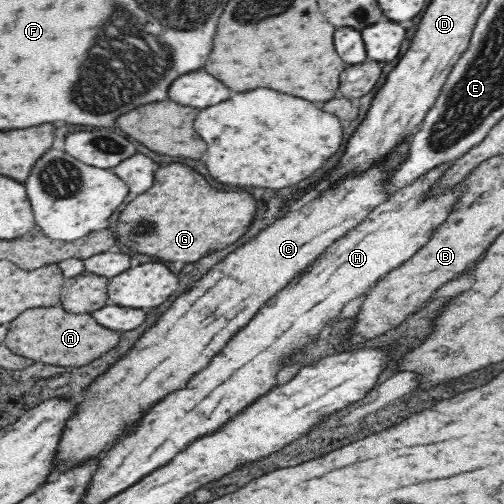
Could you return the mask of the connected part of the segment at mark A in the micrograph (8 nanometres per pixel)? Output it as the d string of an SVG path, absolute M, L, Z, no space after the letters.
M58 306L52 308L32 308L10 322L6 336L6 346L24 358L50 364L50 366L86 366L108 350L112 350L120 340L118 332L102 328L90 314L68 314Z

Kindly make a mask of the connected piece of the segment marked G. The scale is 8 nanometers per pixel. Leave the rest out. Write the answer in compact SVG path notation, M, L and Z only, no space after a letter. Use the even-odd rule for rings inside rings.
M170 164L156 172L156 182L148 192L134 198L119 214L117 239L140 254L190 264L234 244L240 236L244 236L254 220L254 212L256 202L248 194L216 192L198 172L182 164ZM146 222L154 222L152 232Z

